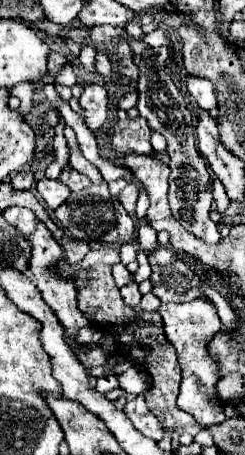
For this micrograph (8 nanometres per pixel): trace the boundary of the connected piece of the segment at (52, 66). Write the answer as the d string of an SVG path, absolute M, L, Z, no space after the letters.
M51 52L49 54L49 74L51 76L57 76L57 72L61 70L61 66L67 62L67 58L63 56L63 54L59 54L59 52Z

